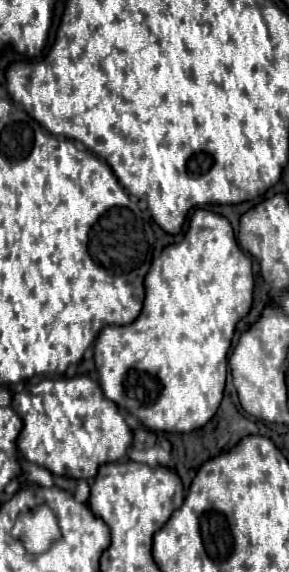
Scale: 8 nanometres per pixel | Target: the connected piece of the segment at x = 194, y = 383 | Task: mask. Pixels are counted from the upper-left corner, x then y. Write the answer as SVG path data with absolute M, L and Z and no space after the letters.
M198 208L184 238L166 246L144 280L146 298L140 316L126 326L106 326L94 344L94 362L104 396L134 414L146 428L160 432L192 432L202 428L218 410L224 394L224 360L236 322L252 306L252 260L240 250L230 222L206 208Z

